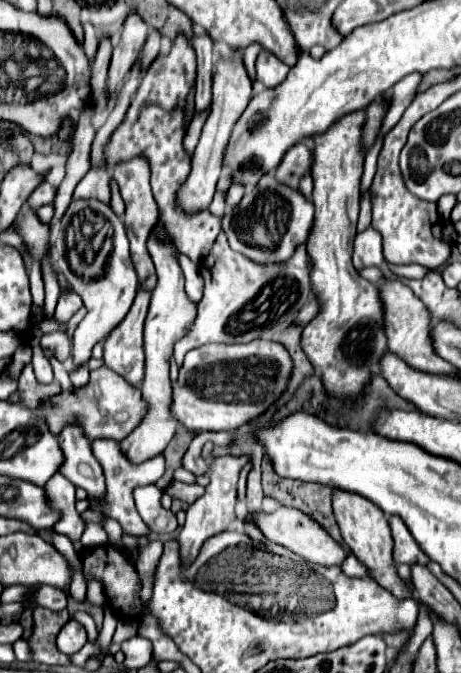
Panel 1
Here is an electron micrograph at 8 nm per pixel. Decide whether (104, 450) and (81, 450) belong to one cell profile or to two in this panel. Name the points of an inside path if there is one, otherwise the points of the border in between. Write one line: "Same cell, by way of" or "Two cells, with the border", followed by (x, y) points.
Two cells, with the border (90, 501), (102, 499), (106, 494), (105, 475), (97, 457), (93, 454), (92, 441)

